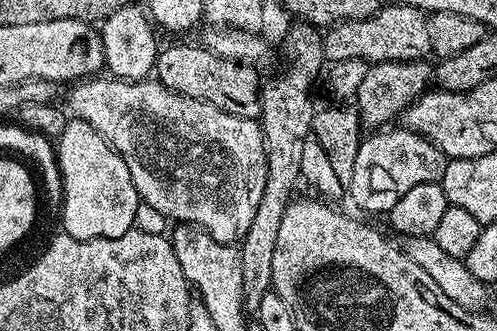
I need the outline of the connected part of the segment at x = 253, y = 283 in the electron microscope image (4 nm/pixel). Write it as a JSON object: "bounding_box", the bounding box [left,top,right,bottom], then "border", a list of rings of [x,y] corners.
{"bounding_box":[239,22,325,314],"border":[[[305,22],[294,23],[285,40],[285,54],[288,65],[281,78],[268,83],[266,81],[260,91],[259,121],[267,154],[266,188],[262,192],[261,205],[254,215],[253,225],[247,231],[239,248],[242,258],[243,305],[244,311],[249,314],[255,313],[265,294],[272,289],[273,251],[281,228],[281,218],[292,201],[291,192],[302,175],[300,164],[304,154],[304,142],[311,132],[315,113],[311,90],[318,76],[320,79],[325,64],[322,33]]]}

